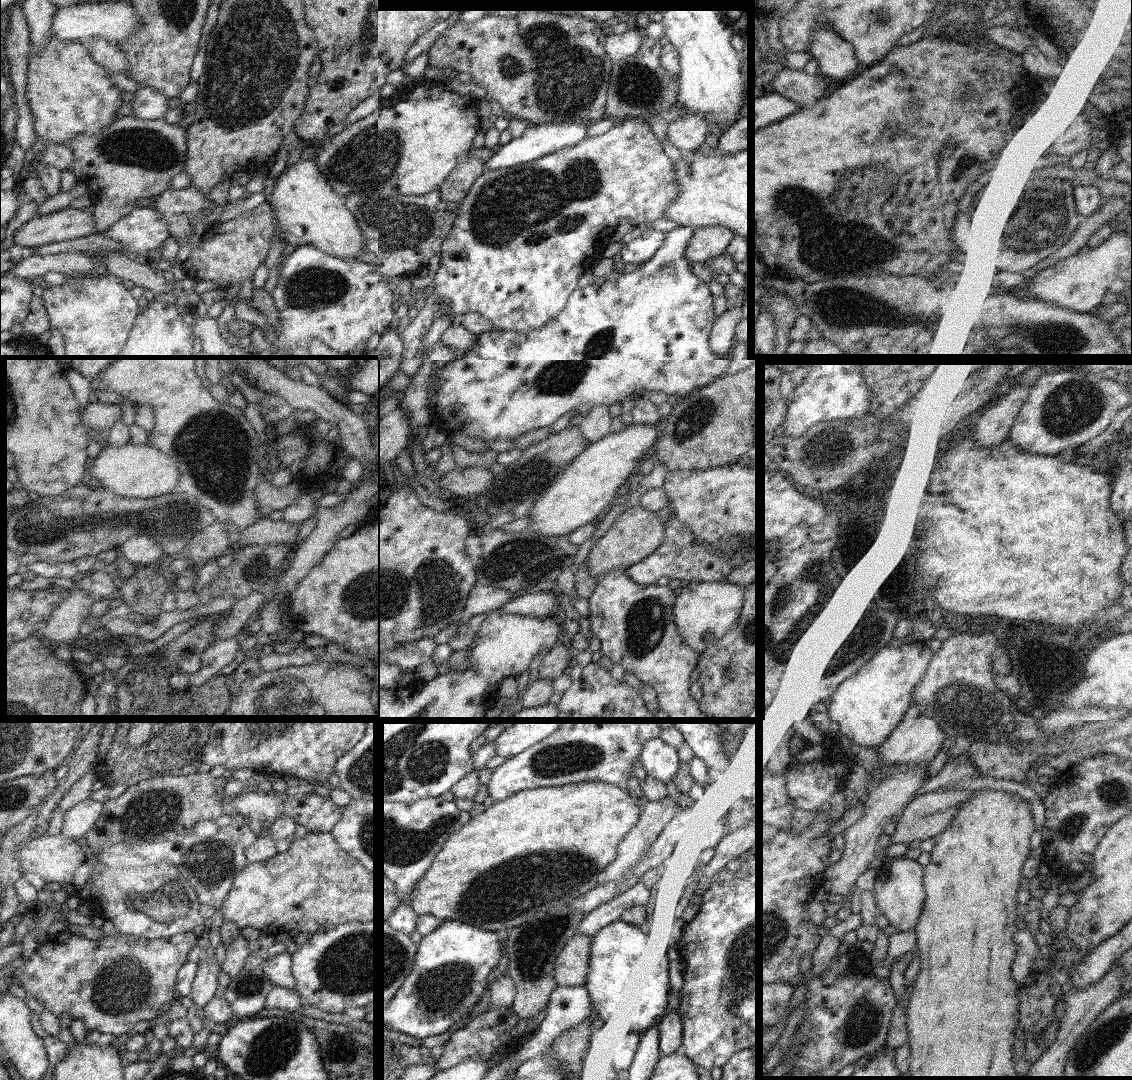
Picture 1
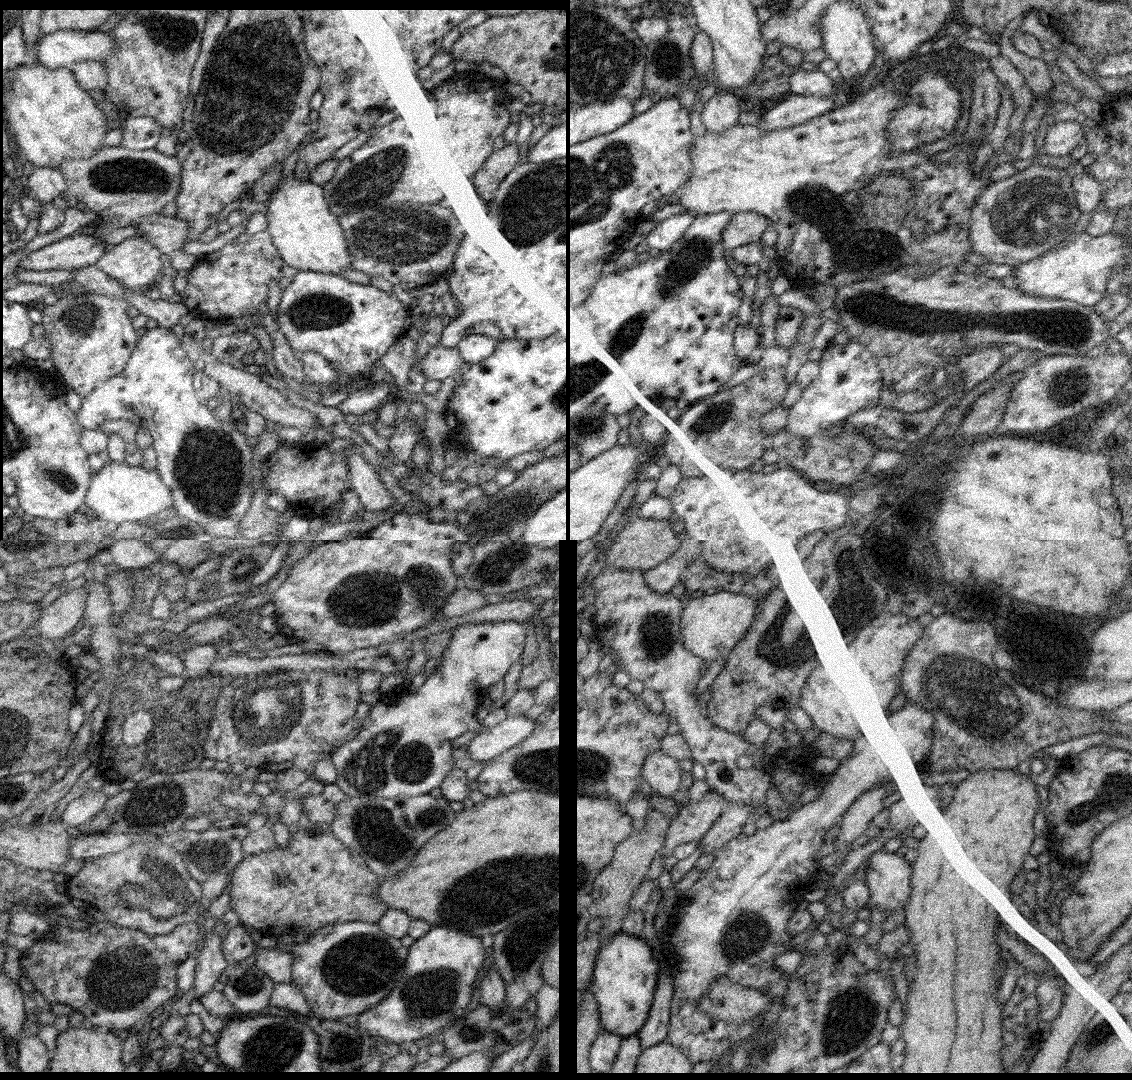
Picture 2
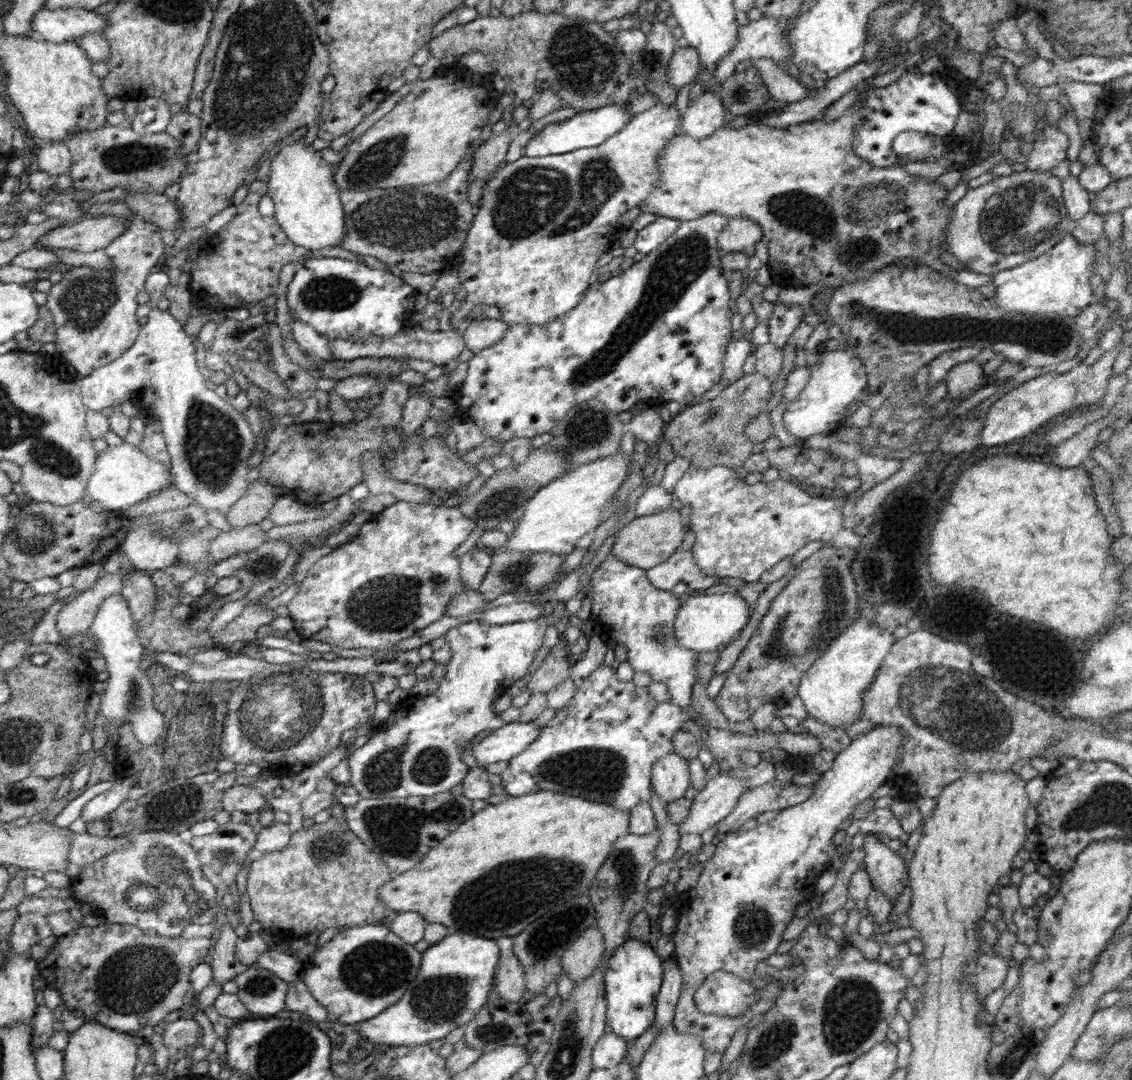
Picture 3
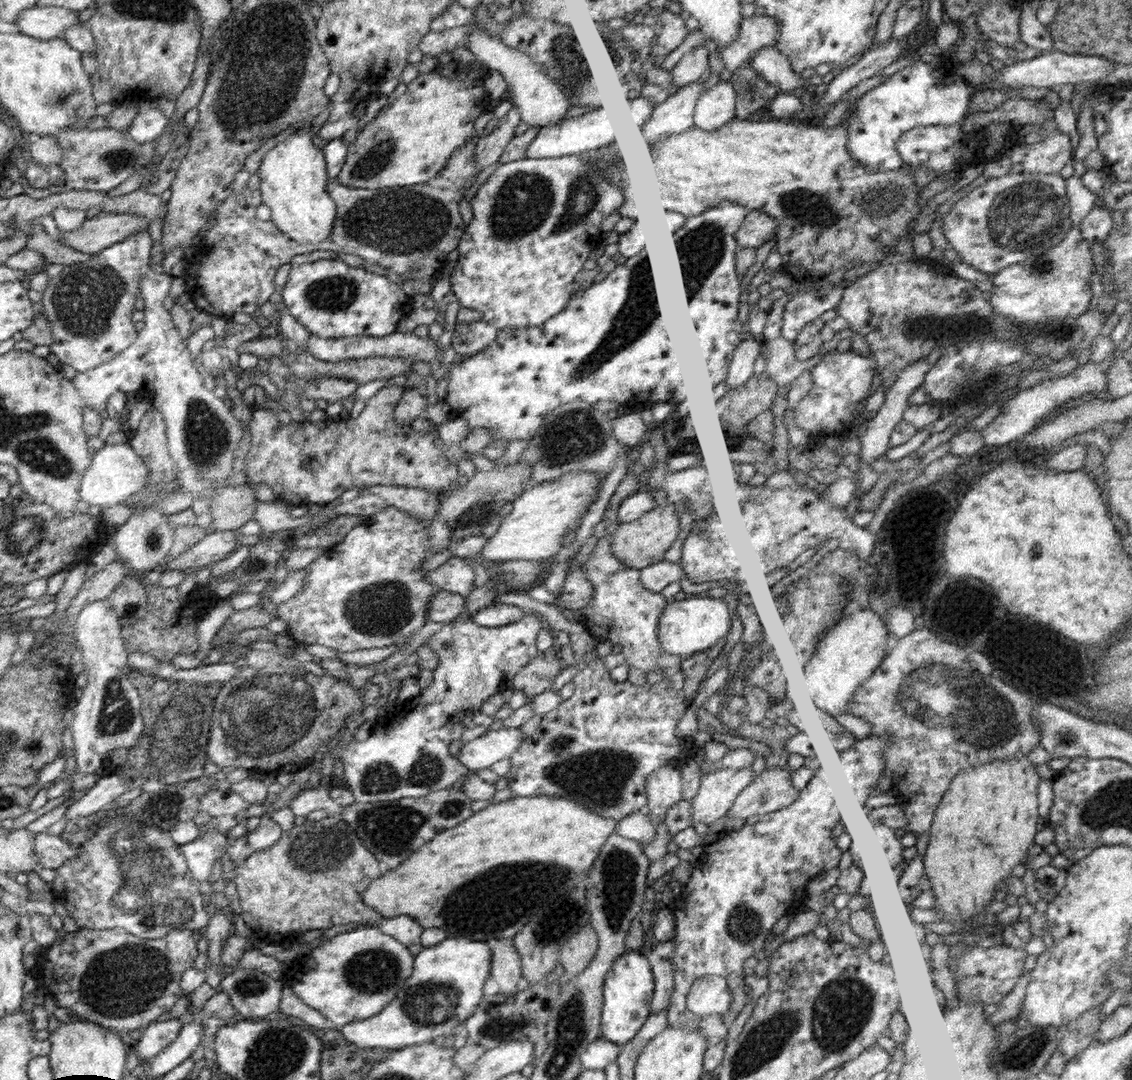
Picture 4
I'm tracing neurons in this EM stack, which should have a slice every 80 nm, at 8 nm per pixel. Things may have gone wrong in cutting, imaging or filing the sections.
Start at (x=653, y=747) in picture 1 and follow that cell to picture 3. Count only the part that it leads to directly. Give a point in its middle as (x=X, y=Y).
(x=671, y=778)

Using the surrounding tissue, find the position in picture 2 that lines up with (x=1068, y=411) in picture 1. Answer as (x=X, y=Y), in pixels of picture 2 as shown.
(x=1064, y=389)

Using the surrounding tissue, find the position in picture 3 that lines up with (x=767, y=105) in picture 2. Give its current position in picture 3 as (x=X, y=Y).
(x=753, y=114)

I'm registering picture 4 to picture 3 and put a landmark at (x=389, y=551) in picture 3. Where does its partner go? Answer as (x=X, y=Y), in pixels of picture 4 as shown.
(x=378, y=555)

